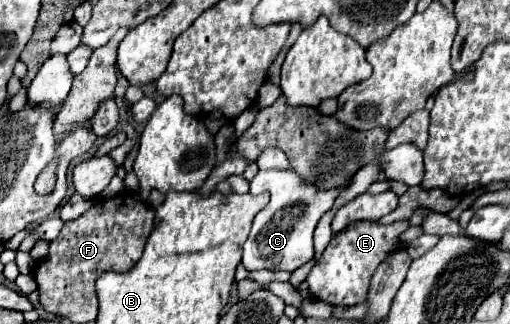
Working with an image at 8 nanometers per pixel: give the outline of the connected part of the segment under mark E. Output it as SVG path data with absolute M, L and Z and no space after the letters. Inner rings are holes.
M408 219L394 221L390 225L382 225L376 221L354 221L350 223L344 231L336 233L328 249L324 251L322 259L312 267L308 273L308 291L314 297L320 297L322 291L326 289L326 303L330 305L340 305L340 307L352 307L358 303L366 301L368 289L370 289L370 279L376 271L376 267L386 261L390 253L396 249L402 249L398 237L410 227Z

